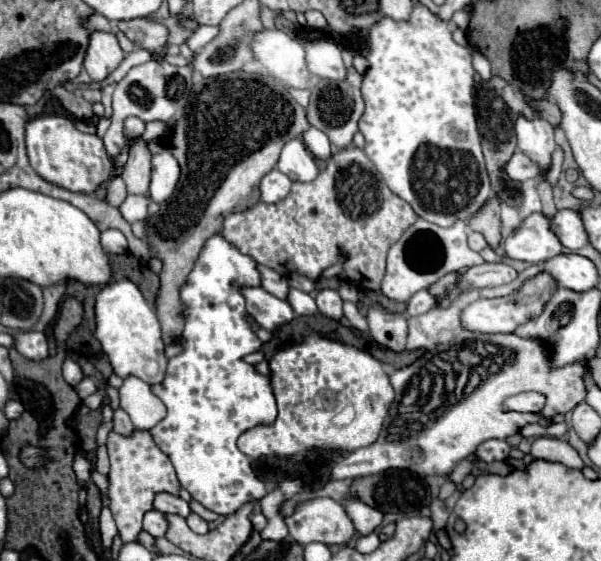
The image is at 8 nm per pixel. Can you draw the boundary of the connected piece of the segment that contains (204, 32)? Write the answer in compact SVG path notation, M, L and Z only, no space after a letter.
M199 26L199 30L197 30L197 34L191 38L191 42L189 42L189 46L191 46L191 50L195 52L195 50L199 50L205 42L209 42L213 36L217 34L217 28L211 28L211 26Z

